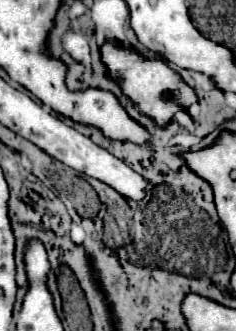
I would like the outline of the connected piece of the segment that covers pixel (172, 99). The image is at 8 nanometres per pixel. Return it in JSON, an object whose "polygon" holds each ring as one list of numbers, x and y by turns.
{"polygon":[[103,42,99,50,101,50,101,60,107,68,107,76,115,80,121,86,123,94,133,102,133,106,141,114,149,116,157,126,167,126,173,120,175,112,187,110,189,106,199,102,193,88,185,84,185,80,175,70,171,70,163,60,145,58,139,52,123,48,121,44,115,42]]}

